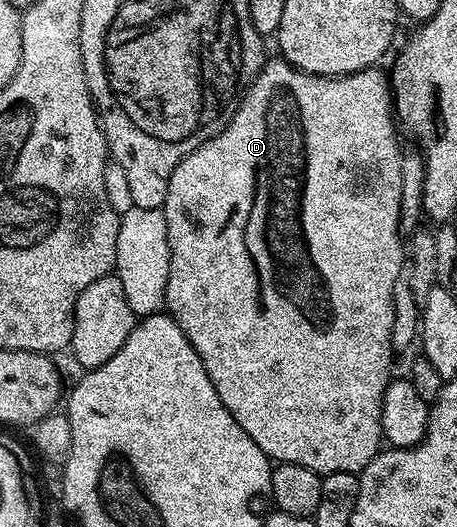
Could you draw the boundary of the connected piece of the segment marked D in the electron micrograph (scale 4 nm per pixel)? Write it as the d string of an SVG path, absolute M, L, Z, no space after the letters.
M282 58L268 59L262 70L257 74L257 78L251 84L246 85L241 99L238 101L233 118L212 140L207 140L200 148L190 152L181 163L173 170L169 178L169 190L165 194L165 202L162 211L165 214L165 226L169 230L169 250L171 251L171 261L169 262L169 276L165 286L166 311L181 326L185 338L197 350L201 362L205 366L205 374L209 374L209 382L213 382L213 390L217 390L217 398L225 402L225 410L237 418L237 426L261 446L261 450L267 455L268 460L281 464L296 464L305 466L309 470L319 473L320 477L328 476L334 472L354 472L356 474L363 471L371 459L381 451L384 443L383 427L381 426L381 406L383 405L383 395L388 384L393 379L391 373L391 335L393 334L393 318L395 317L395 285L400 283L401 273L405 268L405 240L399 235L399 215L401 214L401 162L403 161L404 149L399 148L399 136L395 133L397 120L393 115L393 93L389 83L389 76L386 71L382 72L382 67L376 66L366 68L360 72L350 72L347 76L314 76L308 72L302 72L300 68L294 68Z

